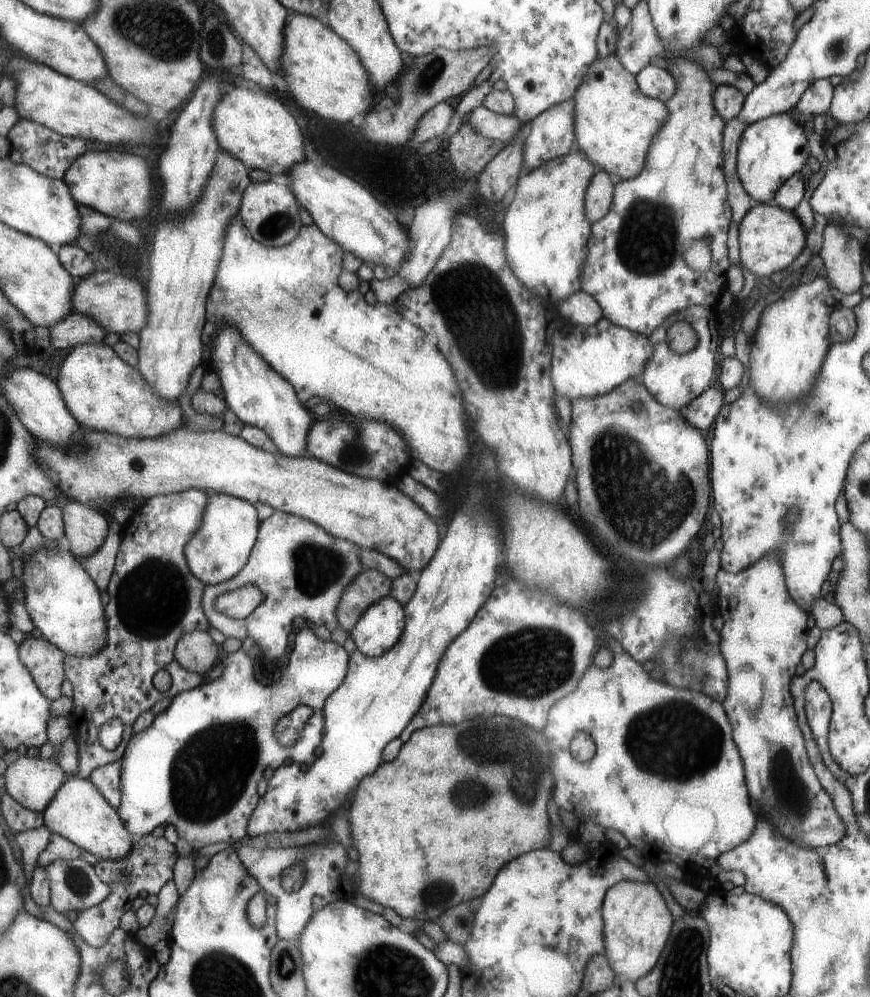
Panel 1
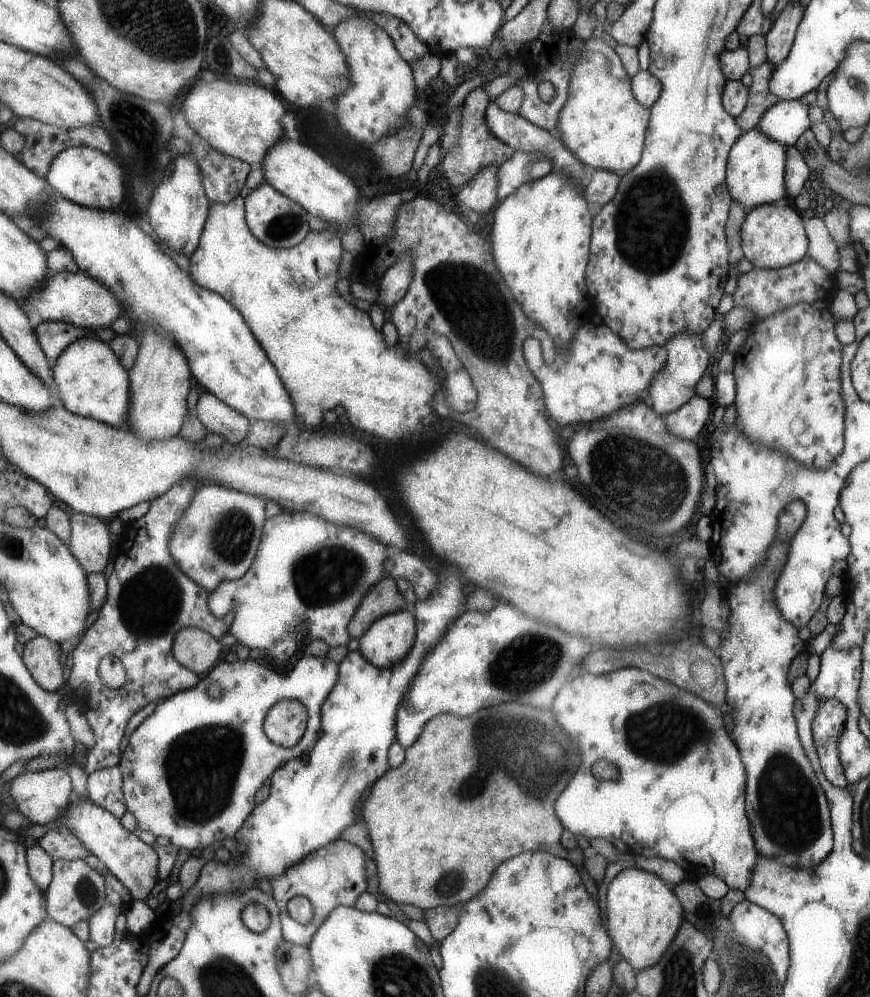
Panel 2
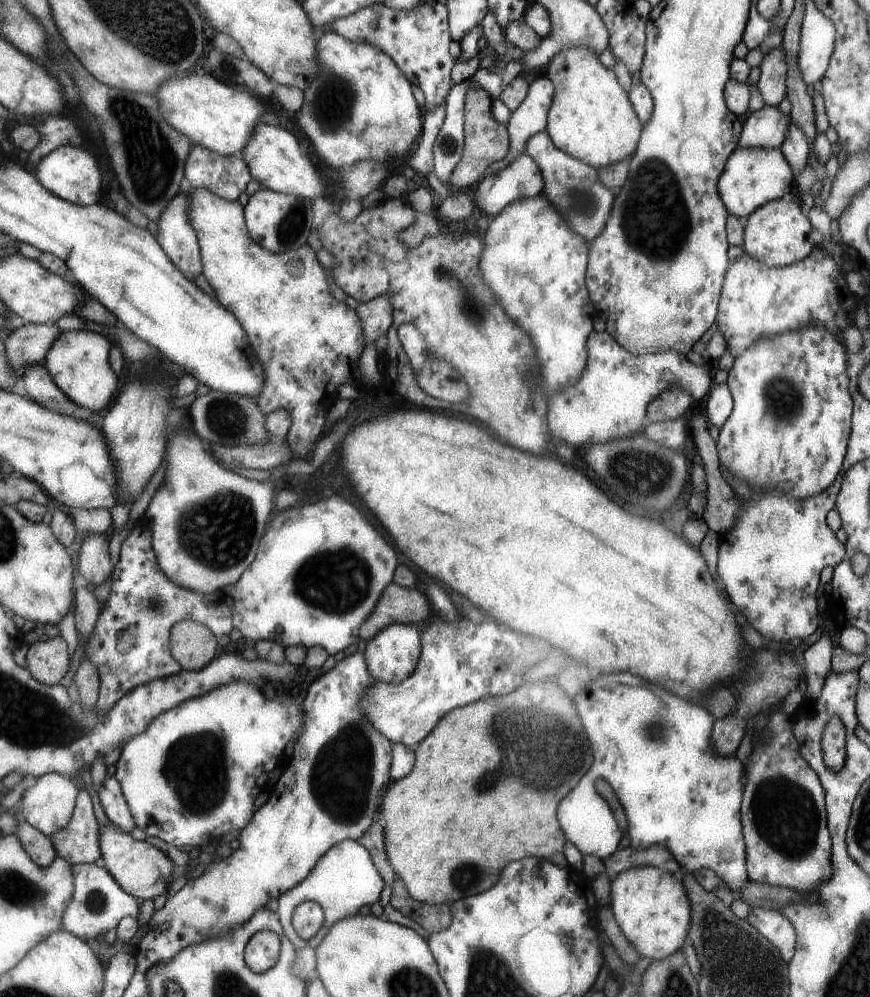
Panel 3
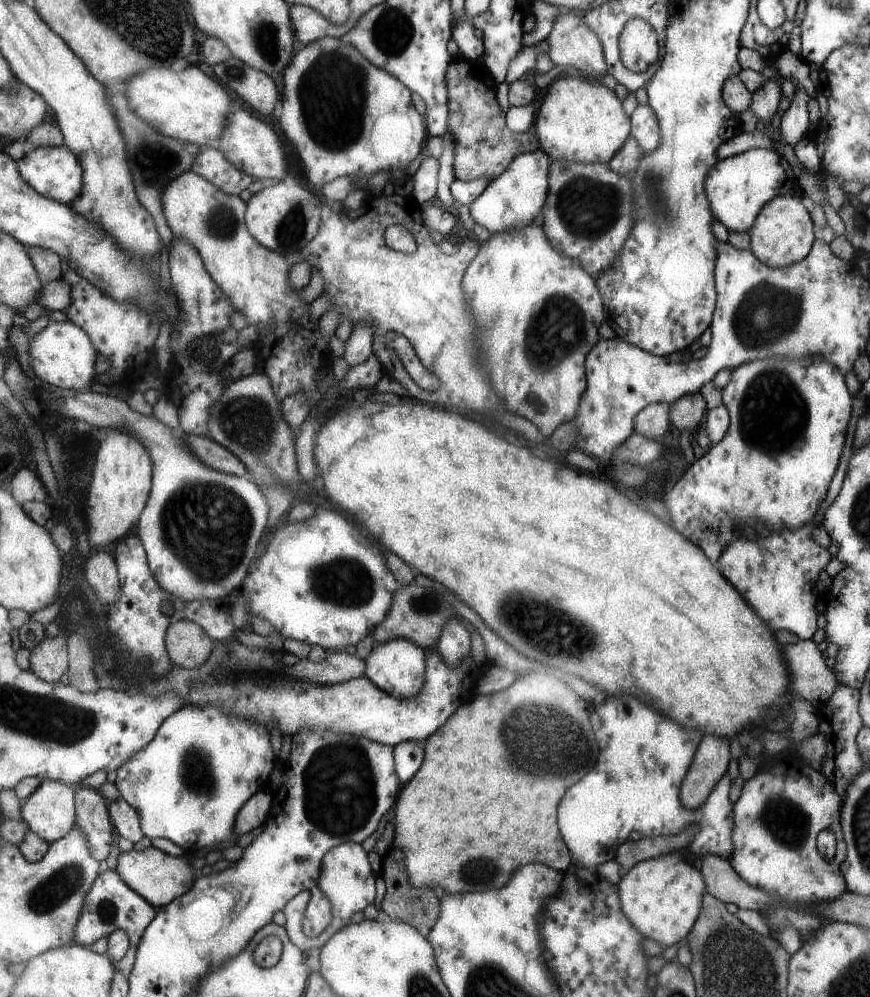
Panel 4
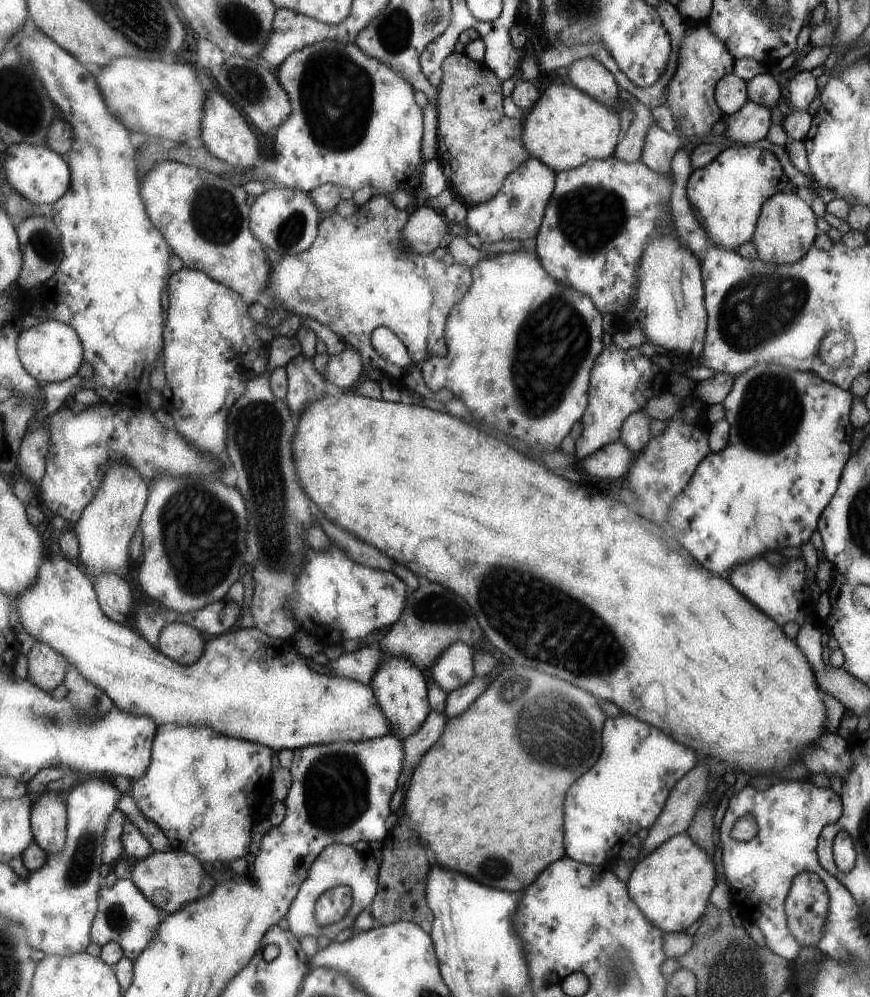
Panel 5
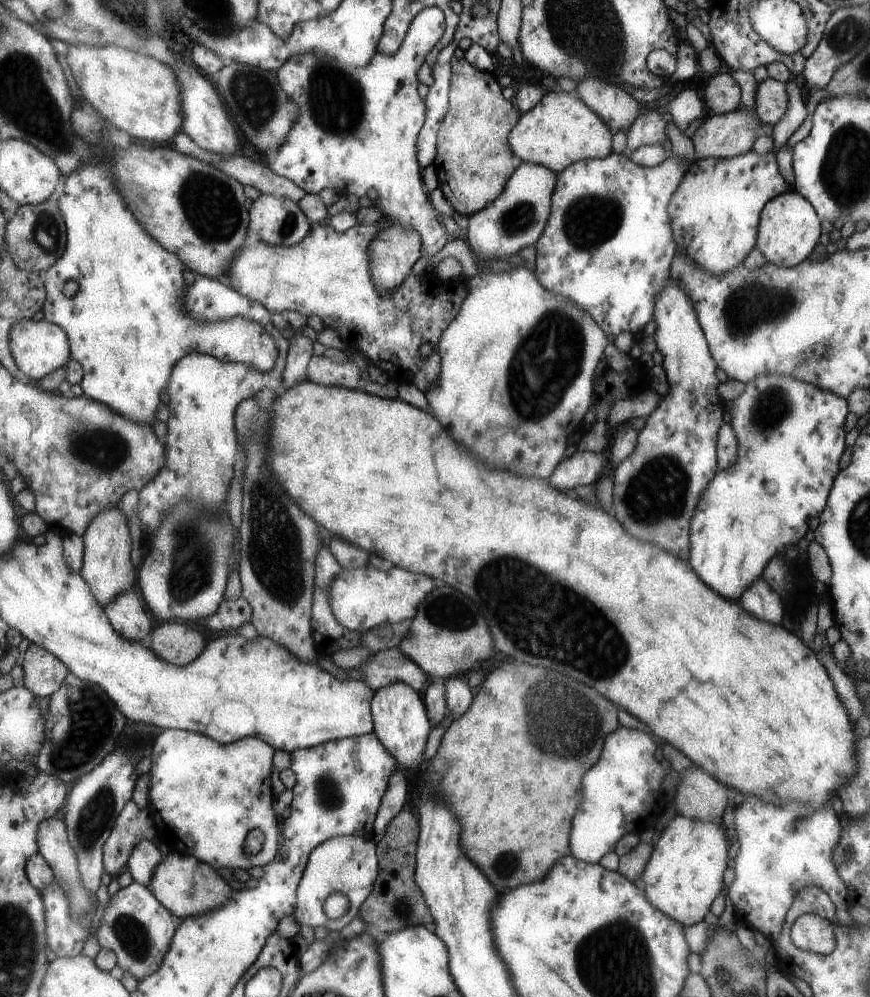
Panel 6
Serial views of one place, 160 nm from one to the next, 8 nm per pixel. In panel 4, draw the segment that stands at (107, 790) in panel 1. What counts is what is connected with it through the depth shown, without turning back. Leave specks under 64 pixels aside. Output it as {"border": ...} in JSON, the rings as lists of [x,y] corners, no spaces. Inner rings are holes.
{"border":[[[120,794],[120,797],[110,804],[110,815],[116,826],[116,834],[132,841],[143,840],[146,834],[141,826],[140,816],[137,810],[127,802],[127,799]]]}

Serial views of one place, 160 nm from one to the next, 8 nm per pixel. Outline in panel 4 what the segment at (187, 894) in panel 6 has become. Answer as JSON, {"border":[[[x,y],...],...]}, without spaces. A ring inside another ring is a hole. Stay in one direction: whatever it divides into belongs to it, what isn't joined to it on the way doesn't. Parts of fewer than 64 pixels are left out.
{"border":[[[153,846],[142,851],[132,849],[121,852],[117,860],[116,870],[121,878],[158,909],[188,893],[196,885],[199,876],[198,870],[192,865],[195,860],[192,854],[173,856]]]}

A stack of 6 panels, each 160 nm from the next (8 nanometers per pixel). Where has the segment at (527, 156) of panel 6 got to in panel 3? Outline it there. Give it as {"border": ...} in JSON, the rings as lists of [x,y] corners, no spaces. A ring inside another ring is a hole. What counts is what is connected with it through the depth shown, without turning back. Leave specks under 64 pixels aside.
{"border":[[[569,47],[546,64],[542,73],[555,87],[545,131],[554,147],[599,170],[635,152],[643,128],[629,102],[627,90],[619,86],[613,70],[607,70],[587,47]]]}

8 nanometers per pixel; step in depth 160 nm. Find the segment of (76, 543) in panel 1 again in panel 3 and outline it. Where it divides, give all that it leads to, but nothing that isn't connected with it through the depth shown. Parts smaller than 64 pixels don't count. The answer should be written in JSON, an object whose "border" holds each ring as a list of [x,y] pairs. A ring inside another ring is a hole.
{"border":[[[99,533],[90,534],[80,546],[78,566],[82,582],[99,585],[112,578],[116,565],[109,552],[109,540]]]}

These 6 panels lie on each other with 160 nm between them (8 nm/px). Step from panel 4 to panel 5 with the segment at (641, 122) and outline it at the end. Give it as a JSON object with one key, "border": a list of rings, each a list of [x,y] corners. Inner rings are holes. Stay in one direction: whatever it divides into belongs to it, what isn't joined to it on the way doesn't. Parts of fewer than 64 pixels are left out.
{"border":[[[653,124],[645,135],[640,161],[651,170],[671,176],[672,156],[679,147],[686,145],[686,139],[677,132],[668,133]]]}

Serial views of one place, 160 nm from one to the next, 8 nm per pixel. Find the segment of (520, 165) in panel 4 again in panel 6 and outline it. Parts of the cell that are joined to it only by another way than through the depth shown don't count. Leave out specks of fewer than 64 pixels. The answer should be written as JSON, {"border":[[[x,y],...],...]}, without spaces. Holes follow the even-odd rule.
{"border":[[[521,161],[505,182],[502,192],[480,211],[468,216],[466,243],[481,268],[485,269],[492,258],[506,260],[511,254],[536,242],[551,214],[556,180],[556,173],[552,170]]]}

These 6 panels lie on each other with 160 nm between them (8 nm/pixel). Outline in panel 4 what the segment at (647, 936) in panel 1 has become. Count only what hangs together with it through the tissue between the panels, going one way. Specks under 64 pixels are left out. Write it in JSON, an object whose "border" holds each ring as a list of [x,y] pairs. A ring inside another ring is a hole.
{"border":[[[679,851],[648,858],[634,864],[620,875],[618,888],[620,909],[643,938],[662,944],[663,948],[686,936],[700,914],[703,898],[703,874],[685,861]]]}

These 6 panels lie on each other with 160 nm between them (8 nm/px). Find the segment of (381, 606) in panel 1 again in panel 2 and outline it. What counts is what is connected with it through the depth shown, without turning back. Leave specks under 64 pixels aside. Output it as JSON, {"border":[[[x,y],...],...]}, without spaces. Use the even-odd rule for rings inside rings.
{"border":[[[403,608],[387,613],[358,638],[358,650],[374,667],[395,669],[412,650],[415,627],[412,611]]]}

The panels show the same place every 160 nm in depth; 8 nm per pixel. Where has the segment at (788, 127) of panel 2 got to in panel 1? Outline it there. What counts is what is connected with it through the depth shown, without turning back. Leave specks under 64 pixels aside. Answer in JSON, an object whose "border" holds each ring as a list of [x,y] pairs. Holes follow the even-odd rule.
{"border":[[[819,78],[804,91],[800,101],[787,111],[787,114],[795,122],[801,121],[802,124],[806,120],[812,120],[813,116],[827,115],[832,91],[833,86],[830,84],[829,78]]]}

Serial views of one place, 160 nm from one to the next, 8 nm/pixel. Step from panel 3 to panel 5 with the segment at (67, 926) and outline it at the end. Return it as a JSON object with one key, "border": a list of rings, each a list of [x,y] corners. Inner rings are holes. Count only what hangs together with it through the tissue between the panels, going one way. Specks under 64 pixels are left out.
{"border":[[[133,879],[117,880],[110,888],[101,887],[98,913],[92,926],[92,942],[102,947],[118,942],[124,948],[125,957],[134,962],[156,940],[165,918],[165,912],[145,896]]]}

